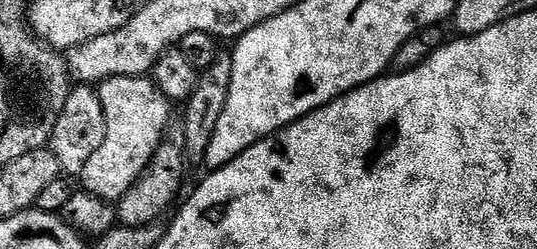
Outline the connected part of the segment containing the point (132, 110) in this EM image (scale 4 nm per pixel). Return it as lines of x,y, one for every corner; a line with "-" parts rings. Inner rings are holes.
149,77
140,78
110,78
97,87
98,99
104,108
106,135
104,144
98,149
98,154
91,160
80,175
85,193
95,194
106,202
117,203
142,178
142,173
154,159
159,146
167,137
166,125
170,122
171,103
160,93

